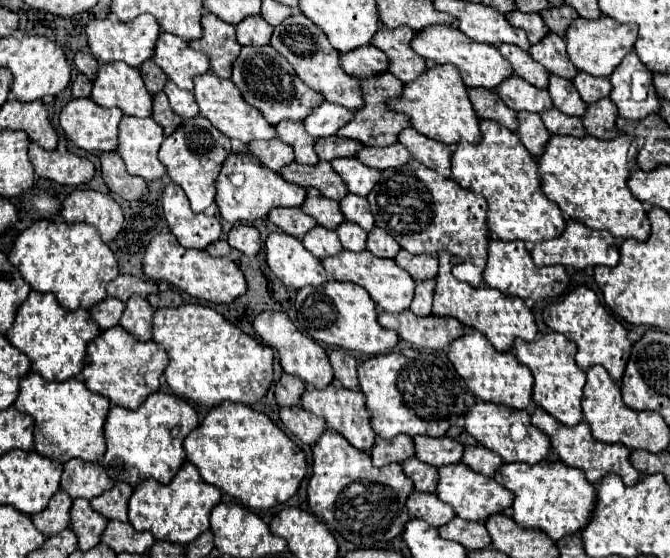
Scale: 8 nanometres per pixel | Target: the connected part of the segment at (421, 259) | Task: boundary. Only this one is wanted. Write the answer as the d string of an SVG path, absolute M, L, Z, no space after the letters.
M401 249L395 257L395 263L405 269L415 281L417 279L433 279L437 273L437 257L435 255L413 255Z

